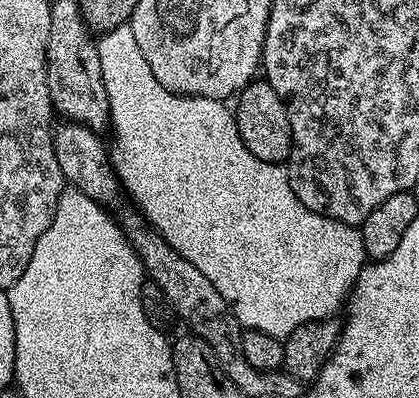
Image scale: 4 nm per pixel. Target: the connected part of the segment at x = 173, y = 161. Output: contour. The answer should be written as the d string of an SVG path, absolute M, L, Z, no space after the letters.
M130 24L118 25L98 38L99 54L101 55L101 75L105 79L105 91L109 91L109 111L111 112L110 124L115 125L115 142L110 142L111 166L115 168L115 175L119 178L120 186L131 192L131 197L136 201L138 212L162 235L185 260L193 263L221 291L225 303L233 311L240 326L244 330L252 329L261 331L265 335L273 335L280 339L286 339L297 327L301 327L310 321L320 321L326 317L336 316L344 308L351 288L355 286L355 280L361 275L364 265L369 258L365 251L363 234L354 225L346 225L340 221L334 221L328 217L317 215L309 211L293 195L293 187L289 187L287 171L283 165L265 163L245 147L241 135L237 131L235 114L222 101L214 101L208 97L186 97L183 93L174 93L153 76L149 71L149 63L145 63L145 55L141 55L141 47L137 47L137 39L133 36Z

